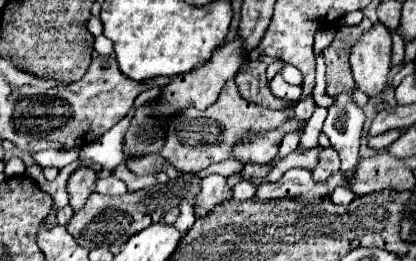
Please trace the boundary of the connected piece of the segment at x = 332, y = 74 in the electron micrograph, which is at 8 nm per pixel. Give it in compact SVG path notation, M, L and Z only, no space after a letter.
M365 20L359 26L339 28L333 42L325 48L323 58L327 64L327 94L341 94L355 88L351 66L349 66L349 52L351 46L367 32L369 22Z

